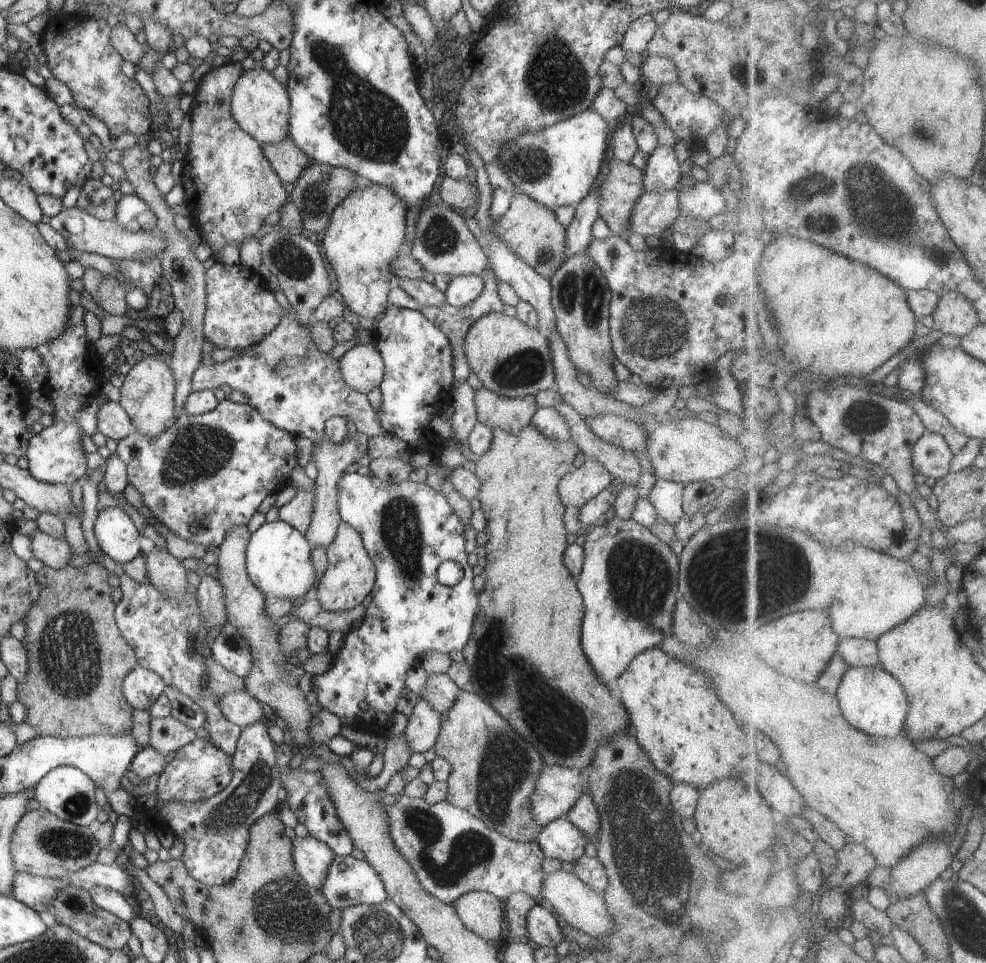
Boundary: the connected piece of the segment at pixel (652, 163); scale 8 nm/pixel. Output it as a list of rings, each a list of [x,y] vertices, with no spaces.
[[[658,145],[649,156],[643,170],[643,187],[646,193],[665,193],[680,186],[682,163],[672,147]]]

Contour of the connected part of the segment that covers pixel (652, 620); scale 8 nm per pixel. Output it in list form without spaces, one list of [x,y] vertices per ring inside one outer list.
[[[616,516],[610,523],[606,523],[603,520],[598,522],[593,526],[592,531],[586,533],[586,542],[584,542],[583,551],[585,561],[583,569],[577,578],[577,587],[582,595],[585,608],[581,624],[581,647],[597,679],[603,685],[607,685],[609,681],[617,681],[618,678],[620,678],[620,675],[628,668],[628,665],[636,655],[642,654],[646,649],[658,647],[658,644],[670,634],[670,628],[672,628],[672,614],[674,614],[674,606],[676,606],[676,602],[678,602],[678,558],[676,558],[676,554],[673,553],[668,543],[662,542],[659,538],[656,538],[656,536],[650,532],[649,528],[634,522],[632,519],[623,521]]]

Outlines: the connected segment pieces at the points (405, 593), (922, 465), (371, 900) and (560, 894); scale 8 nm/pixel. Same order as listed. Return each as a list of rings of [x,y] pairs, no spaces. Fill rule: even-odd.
[[[344,473],[339,480],[337,495],[341,520],[360,533],[366,552],[374,563],[373,600],[365,610],[365,620],[344,636],[341,648],[333,655],[329,670],[314,675],[311,682],[317,702],[335,714],[344,726],[382,736],[395,712],[397,700],[406,693],[408,669],[418,667],[425,652],[449,654],[464,648],[472,634],[479,594],[473,587],[472,567],[464,549],[464,525],[440,491],[426,483],[411,480],[389,483],[371,474]],[[444,560],[454,560],[464,566],[466,576],[460,584],[449,587],[436,582],[436,570]]]
[[[927,430],[914,450],[915,469],[936,479],[948,476],[955,452],[948,439],[940,433]]]
[[[335,856],[332,864],[328,865],[325,879],[320,892],[328,899],[332,908],[345,909],[359,904],[374,904],[387,899],[386,889],[376,871],[368,862],[348,856]]]
[[[557,870],[552,874],[546,874],[541,888],[541,894],[548,904],[552,905],[557,914],[561,914],[564,920],[572,928],[586,932],[592,938],[609,935],[613,931],[613,923],[610,913],[607,911],[604,897],[599,892],[593,891],[584,884],[573,872]]]

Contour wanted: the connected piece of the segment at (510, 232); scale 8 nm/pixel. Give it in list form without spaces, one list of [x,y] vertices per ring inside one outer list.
[[[516,192],[508,210],[496,222],[495,228],[512,249],[526,264],[539,275],[550,280],[553,272],[564,262],[566,229],[560,224],[553,210],[537,203],[525,194]]]

